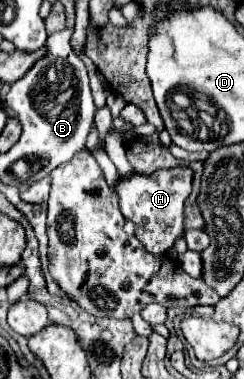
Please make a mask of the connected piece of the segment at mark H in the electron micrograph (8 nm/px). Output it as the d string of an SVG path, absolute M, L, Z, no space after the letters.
M189 167L159 169L153 175L133 173L129 179L121 179L117 185L119 207L125 219L135 223L135 237L143 243L145 251L153 255L163 255L183 233L183 207L191 193L193 171Z

